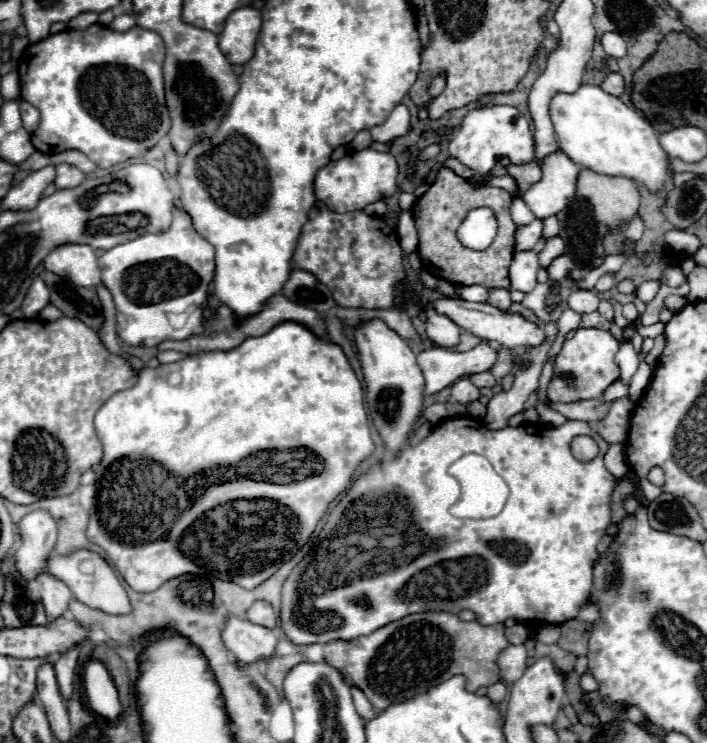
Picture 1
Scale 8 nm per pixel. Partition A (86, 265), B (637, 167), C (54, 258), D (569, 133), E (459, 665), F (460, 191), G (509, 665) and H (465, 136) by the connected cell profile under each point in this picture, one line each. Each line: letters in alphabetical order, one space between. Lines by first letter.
A C
B D
E
F
G
H

